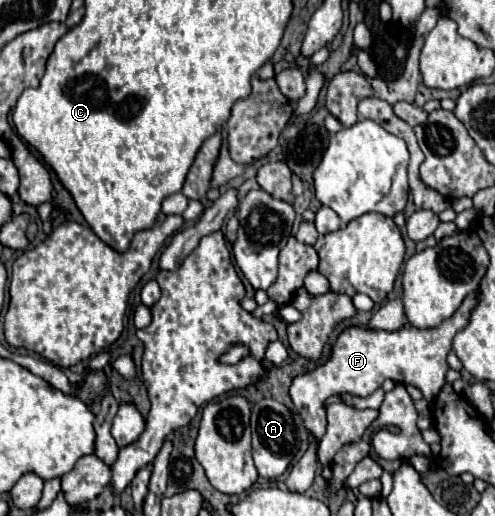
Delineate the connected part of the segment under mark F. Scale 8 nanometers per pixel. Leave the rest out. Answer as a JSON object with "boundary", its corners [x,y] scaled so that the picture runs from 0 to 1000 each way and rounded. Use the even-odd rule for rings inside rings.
{"boundary":[[[968,566],[947,570],[931,597],[899,620],[891,632],[871,636],[871,640],[851,640],[834,632],[818,632],[802,643],[778,643],[778,640],[745,640],[745,636],[725,636],[709,632],[701,636],[677,663],[665,698],[612,725],[600,729],[588,744],[588,775],[604,798],[604,806],[616,818],[616,829],[636,845],[648,849],[657,841],[657,787],[653,779],[673,767],[673,764],[693,764],[709,760],[721,767],[745,767],[762,752],[770,752],[774,736],[790,733],[806,744],[830,744],[851,756],[855,771],[863,779],[875,779],[887,764],[887,756],[899,744],[899,721],[907,717],[903,709],[903,686],[911,678],[915,651],[931,643],[952,616],[952,605],[960,601],[968,585]]]}

